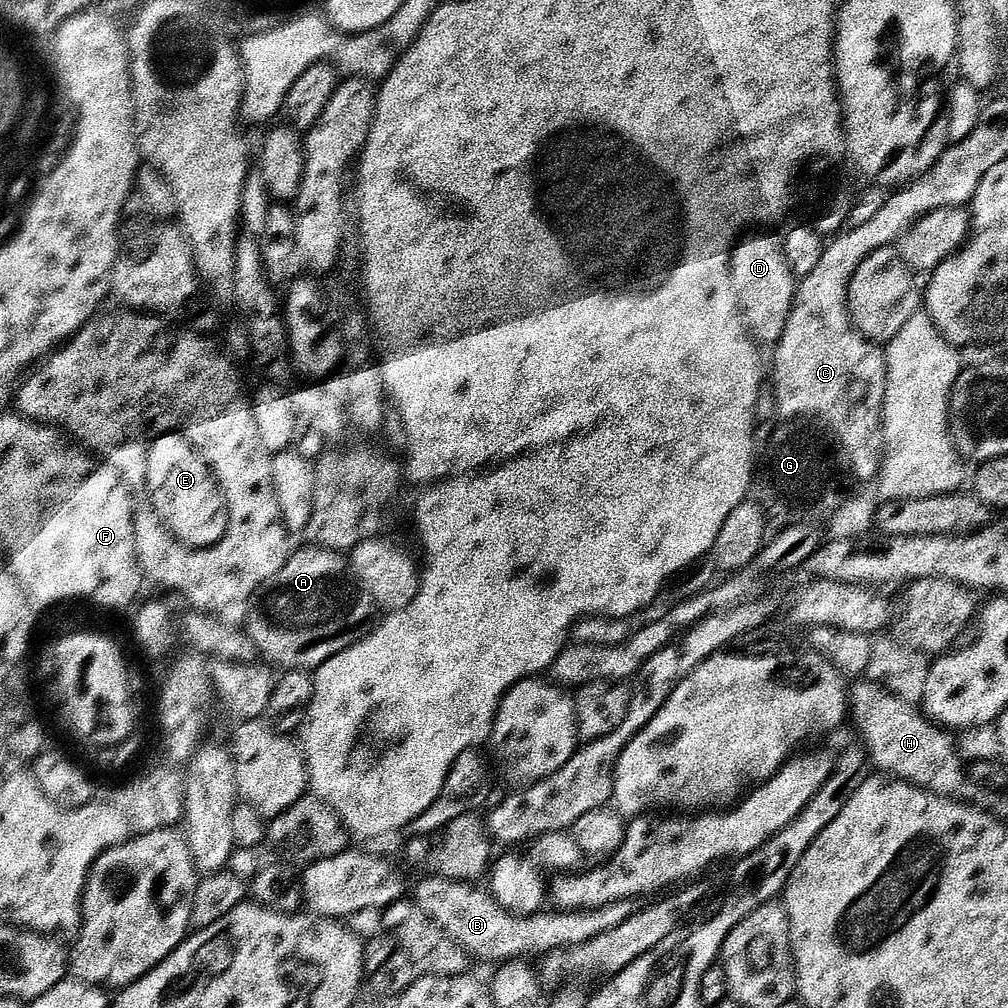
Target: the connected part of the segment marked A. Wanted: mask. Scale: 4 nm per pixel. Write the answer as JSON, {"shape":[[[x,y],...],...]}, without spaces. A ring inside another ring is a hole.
{"shape":[[[304,546],[301,552],[293,551],[286,566],[252,593],[246,631],[265,661],[285,664],[288,670],[315,670],[327,657],[369,636],[377,623],[374,598],[351,563],[329,548]]]}

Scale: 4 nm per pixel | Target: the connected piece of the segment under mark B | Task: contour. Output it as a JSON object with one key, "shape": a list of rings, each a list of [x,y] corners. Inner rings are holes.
{"shape":[[[429,874],[425,880],[414,884],[416,896],[414,902],[451,940],[469,957],[480,960],[496,960],[507,962],[521,958],[542,958],[549,952],[559,948],[568,948],[572,944],[588,942],[598,934],[606,934],[606,930],[614,930],[626,922],[626,918],[634,918],[642,904],[639,899],[606,902],[606,906],[597,908],[581,908],[579,910],[541,910],[533,916],[516,916],[507,912],[495,900],[491,891],[480,889],[472,882],[448,880],[445,876]]]}

